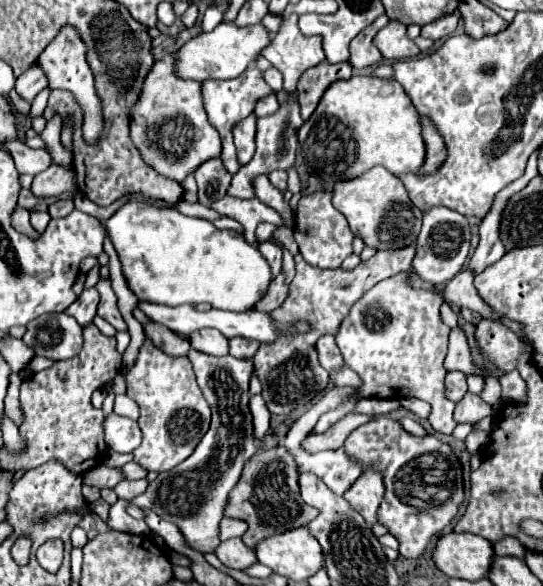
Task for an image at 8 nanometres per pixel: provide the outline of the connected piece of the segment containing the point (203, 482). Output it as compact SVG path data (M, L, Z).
M194 349L188 353L188 359L194 367L198 385L204 393L212 409L212 423L204 439L198 443L194 453L184 459L176 469L160 473L146 489L146 493L138 495L132 501L118 499L110 507L110 515L104 521L108 529L124 531L124 507L134 503L138 507L152 509L162 519L174 523L184 535L184 543L198 553L214 553L220 545L218 539L218 523L222 519L224 501L228 491L236 485L240 477L240 469L244 461L256 453L254 435L252 435L252 415L248 409L248 381L252 375L250 359L236 359L232 355L226 357L208 357L204 353L196 353Z

